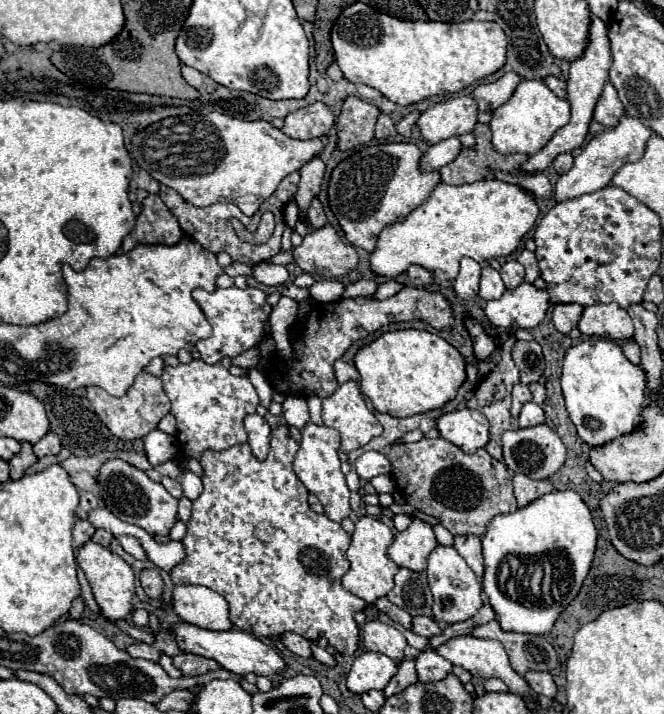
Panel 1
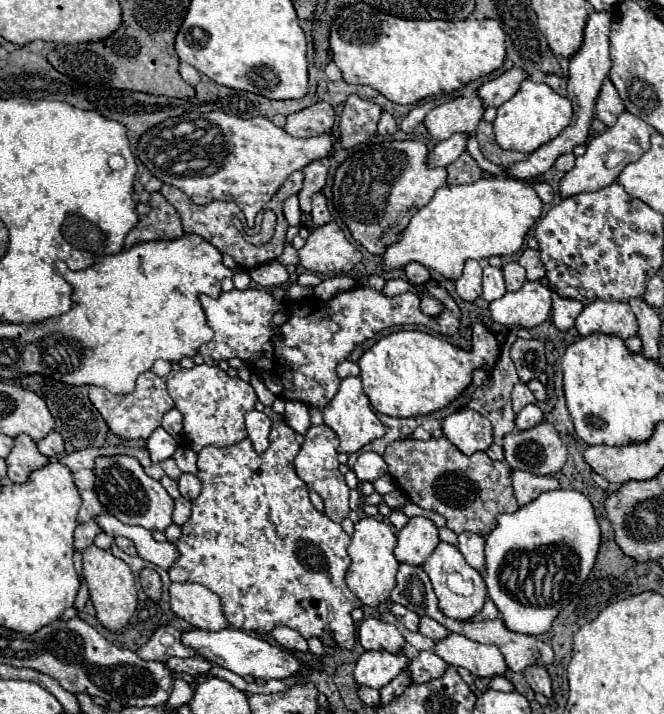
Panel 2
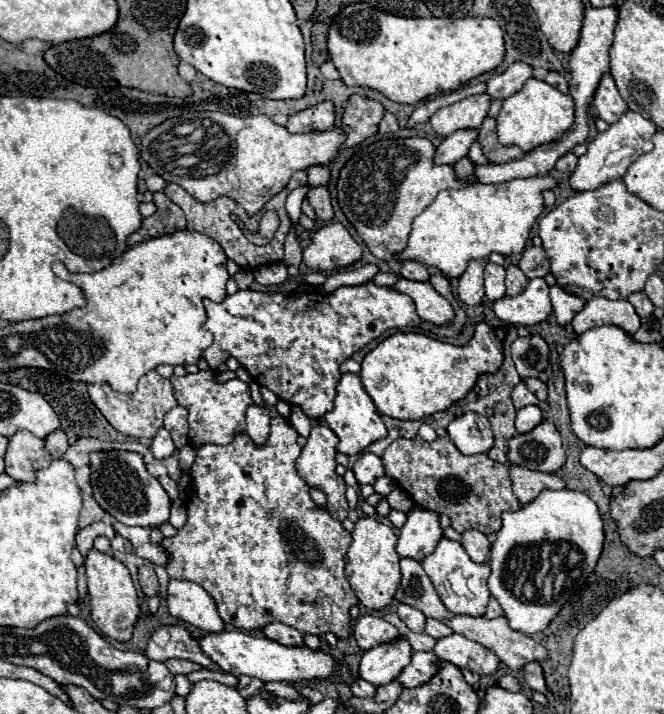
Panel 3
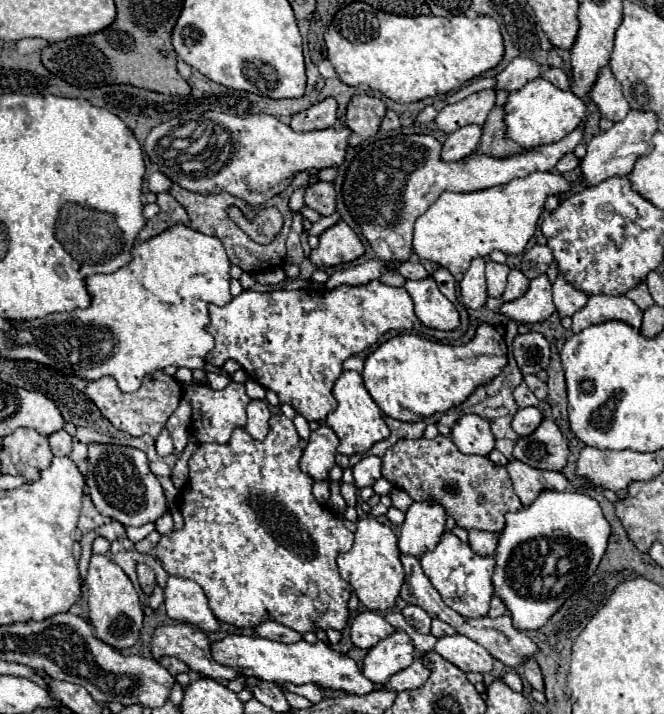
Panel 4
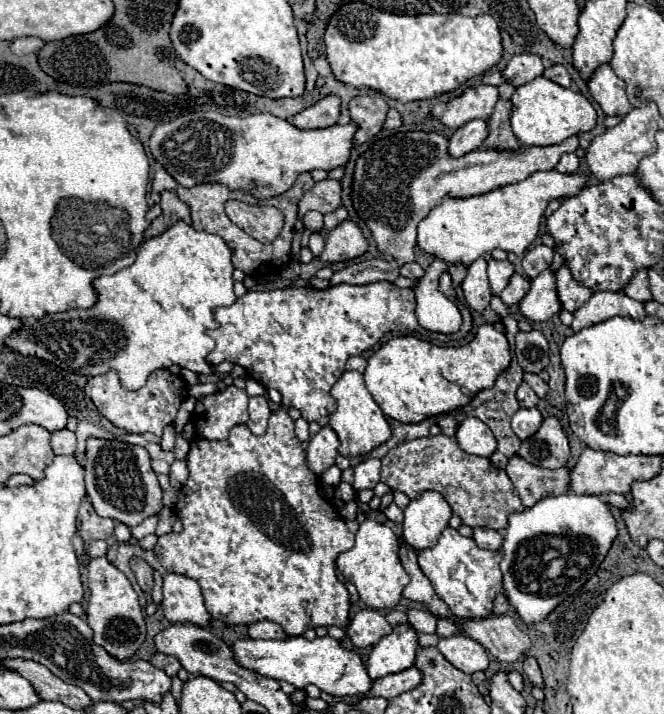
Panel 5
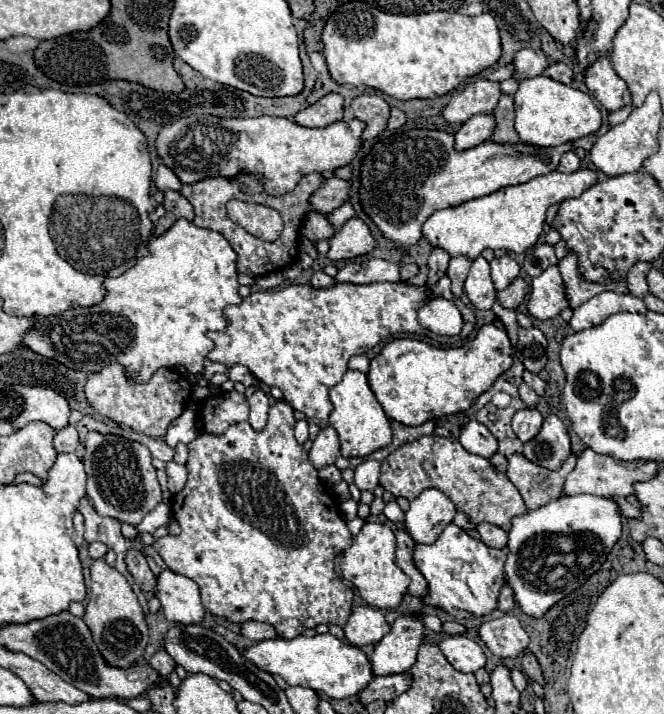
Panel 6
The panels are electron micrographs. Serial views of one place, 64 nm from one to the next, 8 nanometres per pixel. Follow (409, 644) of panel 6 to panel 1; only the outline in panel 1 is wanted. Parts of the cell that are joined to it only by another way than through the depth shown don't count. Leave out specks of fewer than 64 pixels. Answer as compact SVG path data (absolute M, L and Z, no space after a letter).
M364 652L354 660L346 676L346 686L352 694L360 696L368 690L384 690L392 676L394 660L378 652Z

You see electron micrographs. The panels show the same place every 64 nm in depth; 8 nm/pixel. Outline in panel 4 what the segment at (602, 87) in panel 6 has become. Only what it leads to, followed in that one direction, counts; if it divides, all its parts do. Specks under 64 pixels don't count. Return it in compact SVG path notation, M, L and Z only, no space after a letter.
M608 66L600 70L598 80L592 86L592 90L590 90L590 98L598 106L602 118L608 118L612 122L622 120L628 114L628 110L630 110L626 98L622 96L620 84L612 76L612 70Z

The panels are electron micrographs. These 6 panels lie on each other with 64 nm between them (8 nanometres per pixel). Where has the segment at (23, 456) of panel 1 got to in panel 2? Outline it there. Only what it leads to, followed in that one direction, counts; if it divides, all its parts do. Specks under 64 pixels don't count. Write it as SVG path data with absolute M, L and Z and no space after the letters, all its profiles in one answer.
M20 434L14 438L14 448L6 458L6 464L8 464L8 478L12 482L28 482L30 472L46 466L48 458L38 452L36 442L30 436Z

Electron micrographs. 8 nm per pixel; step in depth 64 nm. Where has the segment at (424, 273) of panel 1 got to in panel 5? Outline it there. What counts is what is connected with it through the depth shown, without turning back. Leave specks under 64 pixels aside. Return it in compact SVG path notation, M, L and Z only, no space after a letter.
M410 262L410 264L400 266L400 274L406 276L406 278L412 278L412 280L418 280L418 278L424 276L424 268L420 264L416 264L416 262Z

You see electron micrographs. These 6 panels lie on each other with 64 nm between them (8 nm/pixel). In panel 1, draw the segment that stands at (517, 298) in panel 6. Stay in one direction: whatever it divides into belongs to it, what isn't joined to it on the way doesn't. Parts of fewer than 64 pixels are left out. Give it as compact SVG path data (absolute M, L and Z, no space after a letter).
M508 260L500 268L500 276L502 276L506 288L516 288L524 280L524 266L516 260Z

